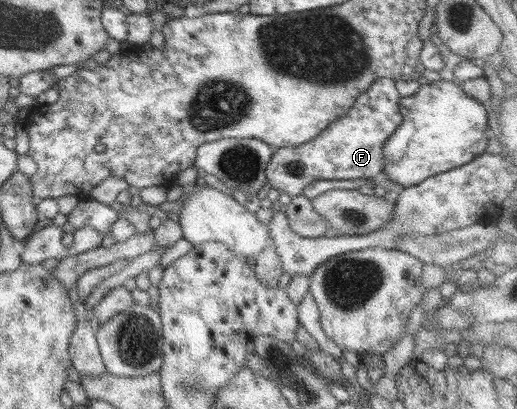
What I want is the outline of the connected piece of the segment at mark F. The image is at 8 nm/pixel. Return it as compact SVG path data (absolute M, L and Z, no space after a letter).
M390 78L377 79L357 96L343 116L333 120L315 138L296 147L274 149L264 168L269 186L291 198L297 197L307 184L315 180L370 180L381 172L384 142L402 119L398 111L400 96L393 84L394 80Z

